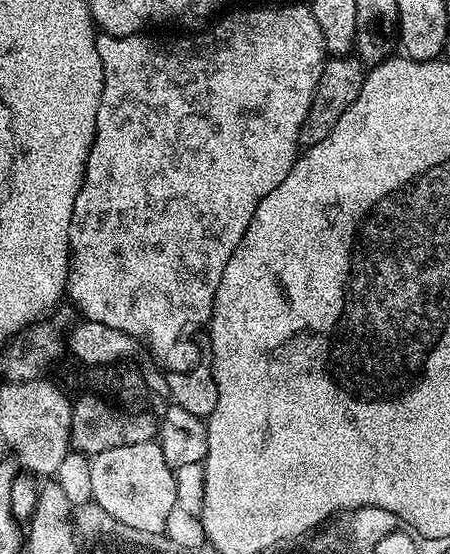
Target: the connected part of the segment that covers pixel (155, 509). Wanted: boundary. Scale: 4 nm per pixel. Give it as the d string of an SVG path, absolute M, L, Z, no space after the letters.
M158 442L121 445L90 456L91 498L110 516L129 529L157 534L164 532L169 513L180 502L176 472L165 461Z

